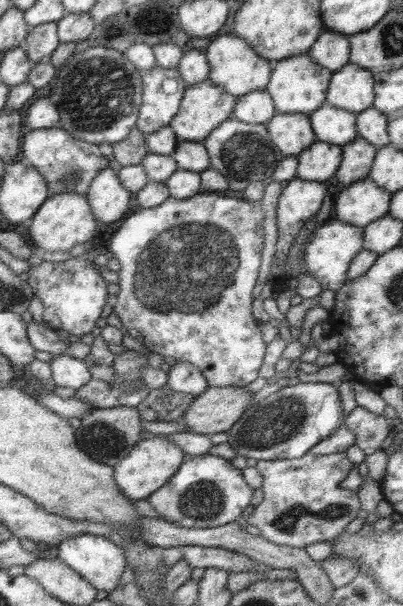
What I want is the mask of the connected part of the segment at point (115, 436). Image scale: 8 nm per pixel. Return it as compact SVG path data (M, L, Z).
M112 407L95 409L85 415L75 436L78 446L97 462L115 467L125 458L131 449L140 441L144 428L141 427L140 413L135 407Z

